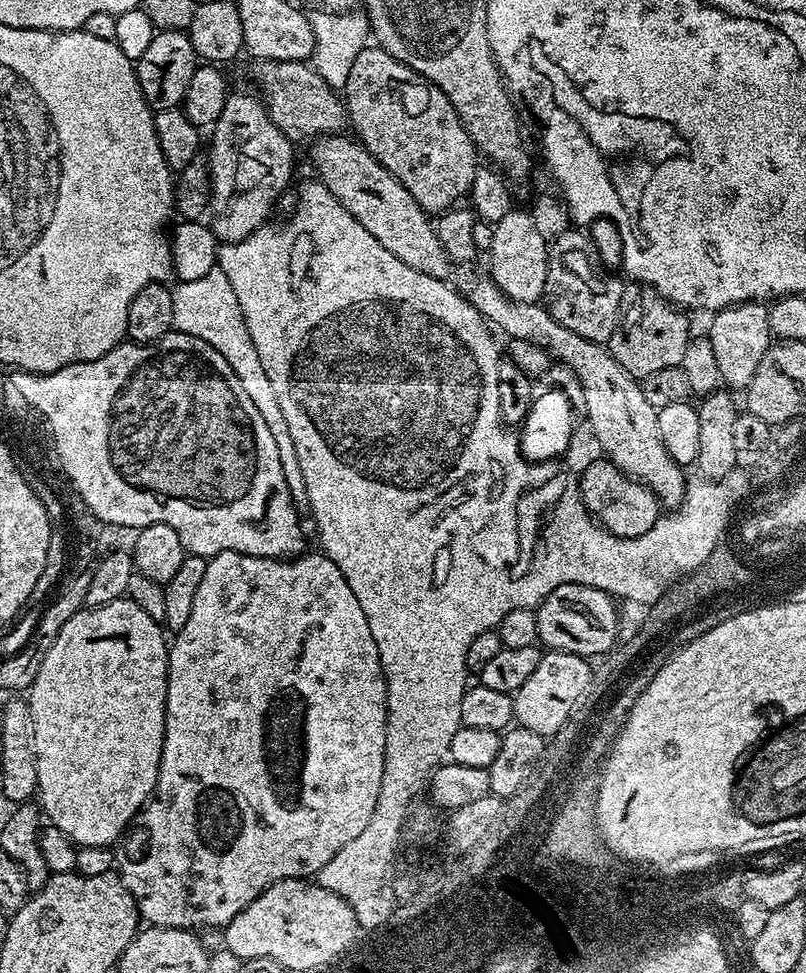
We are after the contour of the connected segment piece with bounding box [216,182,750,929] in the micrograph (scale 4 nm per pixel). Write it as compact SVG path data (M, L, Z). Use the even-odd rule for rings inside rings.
M319 182L301 186L296 209L281 228L265 226L241 240L221 243L216 249L216 264L222 274L230 278L230 286L234 286L234 295L238 298L238 306L242 306L242 318L246 318L246 330L250 330L254 350L258 350L258 359L266 369L270 382L274 382L274 395L278 397L278 406L282 406L286 426L290 426L290 438L294 438L298 466L302 466L302 482L306 486L308 508L316 523L316 532L320 535L319 547L324 555L332 559L334 566L342 570L350 590L354 590L354 598L358 598L358 606L362 606L362 614L366 614L366 622L370 622L370 634L374 634L384 681L388 684L388 737L384 751L382 790L378 794L374 814L370 817L370 826L366 826L366 830L362 830L358 838L346 842L346 846L342 846L342 850L338 850L338 854L334 854L334 858L326 862L326 866L322 866L322 870L314 877L315 883L321 884L327 892L338 894L347 902L350 910L354 910L354 918L361 929L383 929L392 920L392 911L396 908L392 859L401 851L396 845L396 831L400 826L401 816L404 815L404 809L413 804L411 794L429 779L433 770L449 759L450 742L462 726L462 698L469 683L468 676L470 677L466 662L466 650L470 650L470 642L474 642L478 634L493 631L502 622L502 618L510 614L510 610L535 609L536 605L563 584L590 586L621 601L624 599L632 604L652 605L668 588L672 580L672 567L680 569L687 565L702 566L705 557L716 545L716 538L720 537L720 528L724 528L724 516L728 516L728 508L732 509L732 500L736 500L740 492L750 487L750 476L747 471L733 470L720 480L689 479L684 490L684 500L679 504L678 510L661 515L651 532L633 540L611 536L584 509L584 498L580 495L574 476L572 480L570 473L559 468L559 463L532 463L520 453L519 435L500 418L498 366L502 352L501 349L500 352L496 349L491 336L493 333L484 317L478 314L478 310L474 310L472 303L461 293L459 296L454 289L447 288L449 285L445 281L430 278L398 262L398 258L394 258L390 250L383 248L378 238L374 238L374 234L370 234L370 230L366 230L366 226L362 226L362 222L358 222L354 214L350 214L350 210L346 210L346 206L342 206L342 202L338 202L338 198L334 198L334 194L330 194L330 190L326 190L326 186Z

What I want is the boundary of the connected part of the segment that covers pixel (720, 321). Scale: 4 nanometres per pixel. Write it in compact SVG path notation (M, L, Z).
M760 302L734 304L730 308L721 308L711 317L712 325L706 329L710 346L714 346L714 358L718 361L718 374L729 389L746 390L758 371L758 362L762 354L774 343L774 337L768 321L768 308Z

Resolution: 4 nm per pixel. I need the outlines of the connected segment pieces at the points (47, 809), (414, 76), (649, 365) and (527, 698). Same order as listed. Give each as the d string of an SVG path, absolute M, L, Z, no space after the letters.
M127 598L97 608L85 606L58 631L27 693L38 766L38 804L43 815L52 819L51 827L62 830L78 846L115 845L156 790L168 697L170 644L164 641L163 631L142 606Z
M366 46L350 66L350 78L342 90L346 105L346 120L356 133L355 139L363 144L369 154L406 188L414 202L427 214L443 214L459 205L469 195L478 167L478 153L472 145L468 131L462 126L456 111L438 90L410 66L398 62L386 49Z
M648 290L645 293L645 296L638 297L632 305L628 304L623 309L619 324L606 343L618 366L622 366L622 370L626 370L641 382L657 370L678 368L690 339L688 320L684 317L687 315L667 300L661 300L655 292Z
M545 651L538 666L534 666L534 674L530 674L512 696L515 723L526 730L534 730L534 734L539 736L552 737L569 718L573 703L585 693L592 672L593 665L585 657L569 652Z

